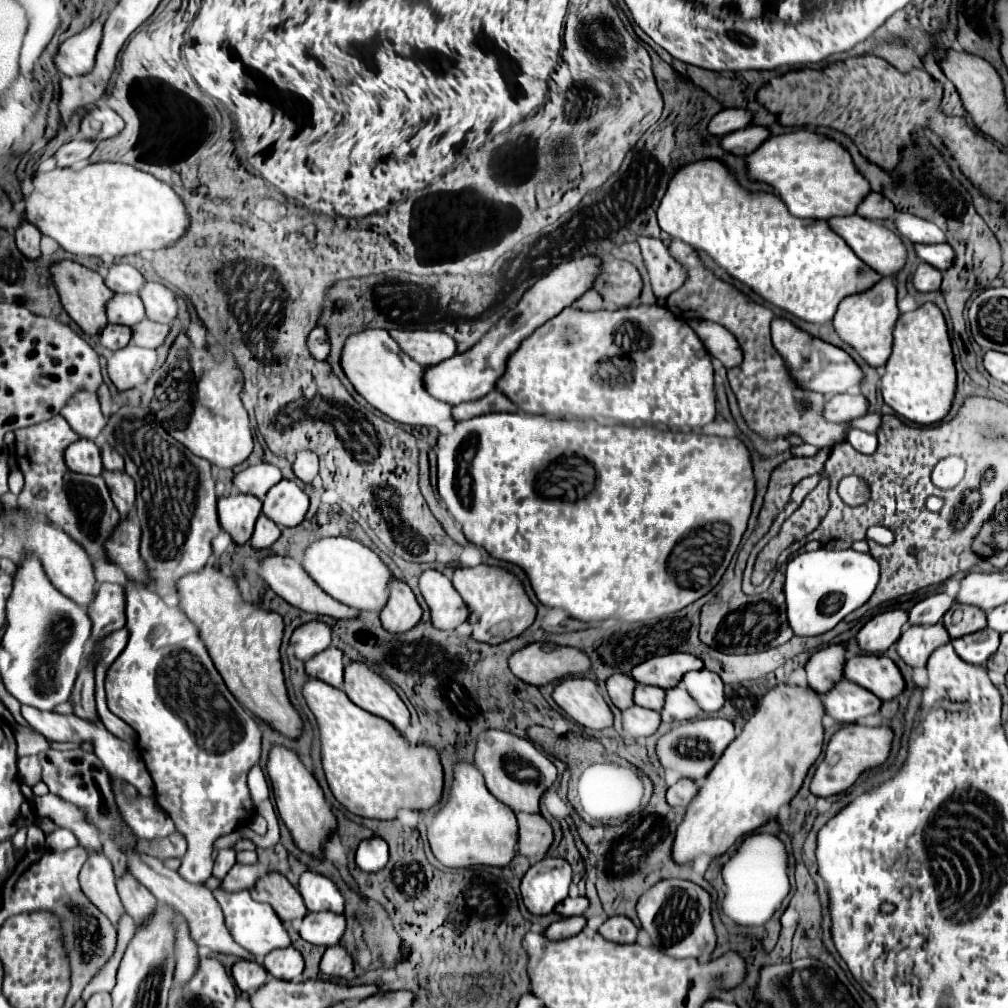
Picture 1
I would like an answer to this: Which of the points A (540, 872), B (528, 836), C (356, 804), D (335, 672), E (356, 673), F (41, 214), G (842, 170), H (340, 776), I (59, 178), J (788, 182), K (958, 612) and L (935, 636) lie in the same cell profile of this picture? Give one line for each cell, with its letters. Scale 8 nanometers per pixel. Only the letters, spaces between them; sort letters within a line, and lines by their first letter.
A
B
C H
D
E
F I
G J
K
L

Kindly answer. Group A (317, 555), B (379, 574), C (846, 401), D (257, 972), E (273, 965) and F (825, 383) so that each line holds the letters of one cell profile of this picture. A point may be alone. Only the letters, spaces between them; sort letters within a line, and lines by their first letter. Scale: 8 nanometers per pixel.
A B
C
D
E
F

